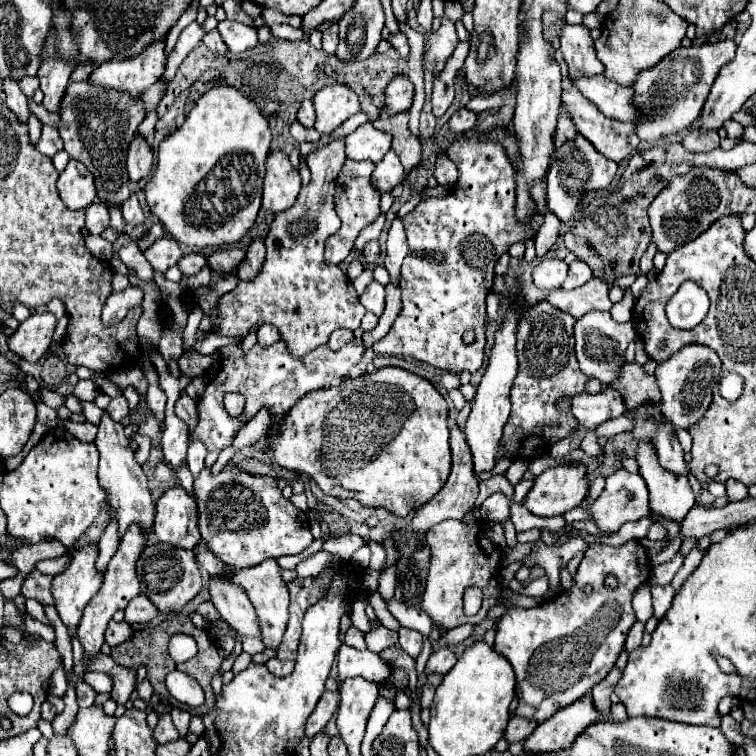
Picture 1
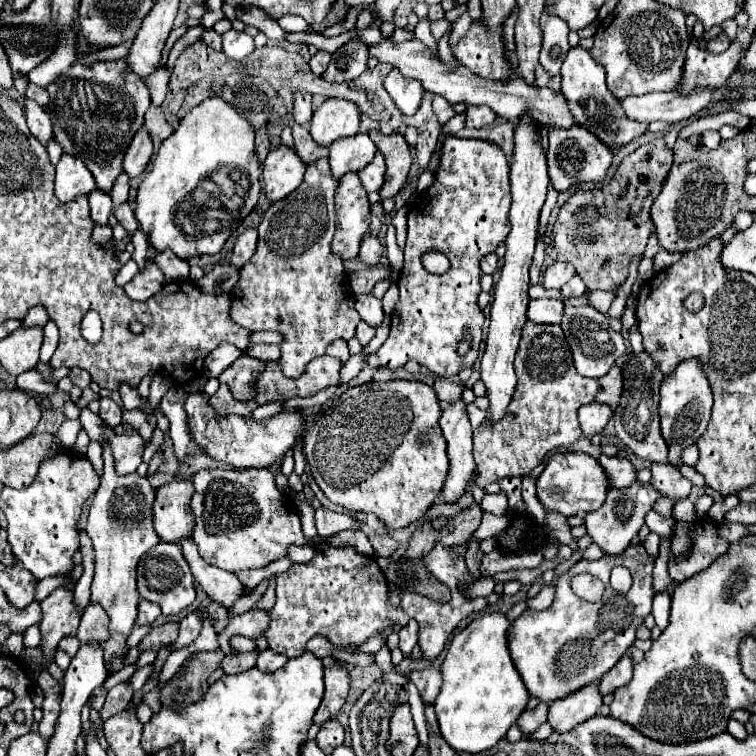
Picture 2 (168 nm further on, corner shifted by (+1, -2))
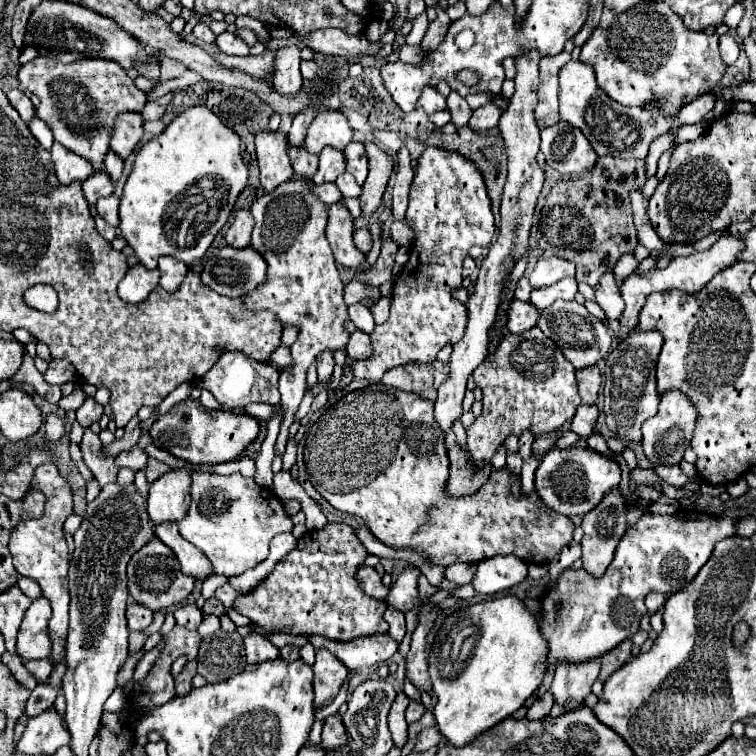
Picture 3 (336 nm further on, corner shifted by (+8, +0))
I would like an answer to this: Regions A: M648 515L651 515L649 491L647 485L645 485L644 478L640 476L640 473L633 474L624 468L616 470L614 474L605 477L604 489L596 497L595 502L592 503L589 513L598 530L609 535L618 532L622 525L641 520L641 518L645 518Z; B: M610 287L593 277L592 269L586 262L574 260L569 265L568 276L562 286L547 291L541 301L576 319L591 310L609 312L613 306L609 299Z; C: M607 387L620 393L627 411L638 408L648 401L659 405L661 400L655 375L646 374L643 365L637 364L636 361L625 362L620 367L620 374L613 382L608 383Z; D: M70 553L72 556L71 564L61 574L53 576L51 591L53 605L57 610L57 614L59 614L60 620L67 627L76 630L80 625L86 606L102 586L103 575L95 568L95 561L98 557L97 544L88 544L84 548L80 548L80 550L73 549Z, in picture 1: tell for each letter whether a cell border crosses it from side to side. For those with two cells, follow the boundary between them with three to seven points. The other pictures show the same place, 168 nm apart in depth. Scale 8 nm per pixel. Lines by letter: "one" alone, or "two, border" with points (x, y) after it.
A: one
B: two, border (593, 277), (573, 289), (569, 290), (560, 287)
C: one
D: one

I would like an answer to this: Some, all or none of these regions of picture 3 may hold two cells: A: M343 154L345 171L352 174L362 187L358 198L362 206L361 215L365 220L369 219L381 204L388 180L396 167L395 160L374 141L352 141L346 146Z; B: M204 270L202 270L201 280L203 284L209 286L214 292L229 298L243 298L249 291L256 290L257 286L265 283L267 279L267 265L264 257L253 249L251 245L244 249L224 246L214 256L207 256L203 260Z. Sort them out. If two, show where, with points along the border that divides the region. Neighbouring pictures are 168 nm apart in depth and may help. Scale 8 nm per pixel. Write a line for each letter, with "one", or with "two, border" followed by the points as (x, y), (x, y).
A: two, border (365, 142), (364, 151), (367, 158), (367, 176), (361, 186)
B: one

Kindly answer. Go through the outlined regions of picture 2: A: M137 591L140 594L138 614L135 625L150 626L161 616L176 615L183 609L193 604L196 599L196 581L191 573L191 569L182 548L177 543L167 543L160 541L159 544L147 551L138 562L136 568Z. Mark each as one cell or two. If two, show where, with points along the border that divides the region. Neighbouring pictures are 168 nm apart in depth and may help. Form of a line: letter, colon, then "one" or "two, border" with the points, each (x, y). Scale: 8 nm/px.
A: two, border (140, 599), (143, 598), (156, 603), (162, 613)

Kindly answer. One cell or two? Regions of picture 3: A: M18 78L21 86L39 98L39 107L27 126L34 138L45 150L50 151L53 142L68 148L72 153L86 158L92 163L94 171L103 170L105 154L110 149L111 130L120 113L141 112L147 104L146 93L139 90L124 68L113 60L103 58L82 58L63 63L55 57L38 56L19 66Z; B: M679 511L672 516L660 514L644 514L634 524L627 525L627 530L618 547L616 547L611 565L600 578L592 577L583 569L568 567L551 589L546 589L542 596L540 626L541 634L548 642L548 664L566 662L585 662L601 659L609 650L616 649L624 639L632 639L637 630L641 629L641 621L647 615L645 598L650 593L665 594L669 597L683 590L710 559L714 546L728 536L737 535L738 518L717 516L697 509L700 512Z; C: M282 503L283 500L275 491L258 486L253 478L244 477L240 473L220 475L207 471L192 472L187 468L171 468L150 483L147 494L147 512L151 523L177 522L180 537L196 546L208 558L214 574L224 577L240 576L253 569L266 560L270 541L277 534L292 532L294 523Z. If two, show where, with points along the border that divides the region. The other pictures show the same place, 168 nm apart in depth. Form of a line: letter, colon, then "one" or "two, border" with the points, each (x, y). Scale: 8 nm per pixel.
A: two, border (35, 115), (49, 128), (55, 141)
B: one
C: two, border (192, 472), (190, 476), (190, 502), (188, 509), (176, 521)

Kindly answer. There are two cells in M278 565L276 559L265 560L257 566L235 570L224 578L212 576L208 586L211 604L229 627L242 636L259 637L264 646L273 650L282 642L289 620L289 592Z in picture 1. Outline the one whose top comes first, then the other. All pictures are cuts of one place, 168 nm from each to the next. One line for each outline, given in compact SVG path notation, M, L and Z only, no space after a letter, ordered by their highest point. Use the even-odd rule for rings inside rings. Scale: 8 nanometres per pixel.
M276 559L265 560L261 564L247 569L235 570L224 577L229 582L236 583L244 589L255 608L257 625L260 628L260 639L264 646L276 650L286 630L289 620L289 592L287 582L282 580L281 568Z
M212 576L209 584L211 604L215 606L221 619L242 636L260 638L255 608L244 589L236 583L225 580L222 576Z

